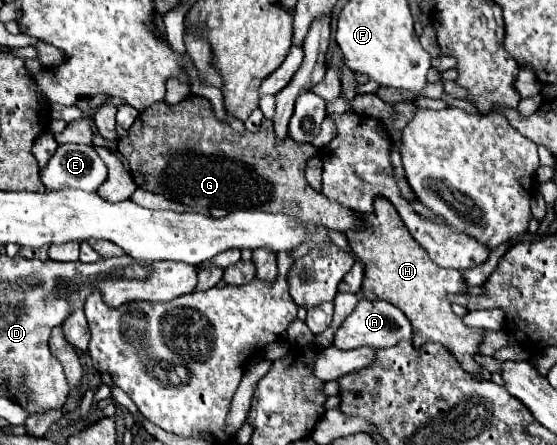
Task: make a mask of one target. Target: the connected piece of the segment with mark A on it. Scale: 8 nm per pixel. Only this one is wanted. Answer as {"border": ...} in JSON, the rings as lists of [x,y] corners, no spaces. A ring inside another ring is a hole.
{"border":[[[360,298],[358,306],[354,312],[342,322],[342,326],[334,334],[334,346],[340,350],[352,350],[360,346],[370,346],[370,348],[388,348],[398,344],[400,340],[410,340],[412,338],[412,326],[410,320],[394,306],[388,306],[384,300],[366,300]]]}

